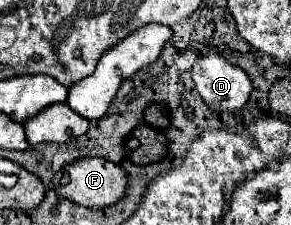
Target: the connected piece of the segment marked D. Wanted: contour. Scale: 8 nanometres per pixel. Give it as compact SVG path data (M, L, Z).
M208 53L192 67L192 79L200 97L214 111L234 111L242 107L250 93L250 77L218 53Z

